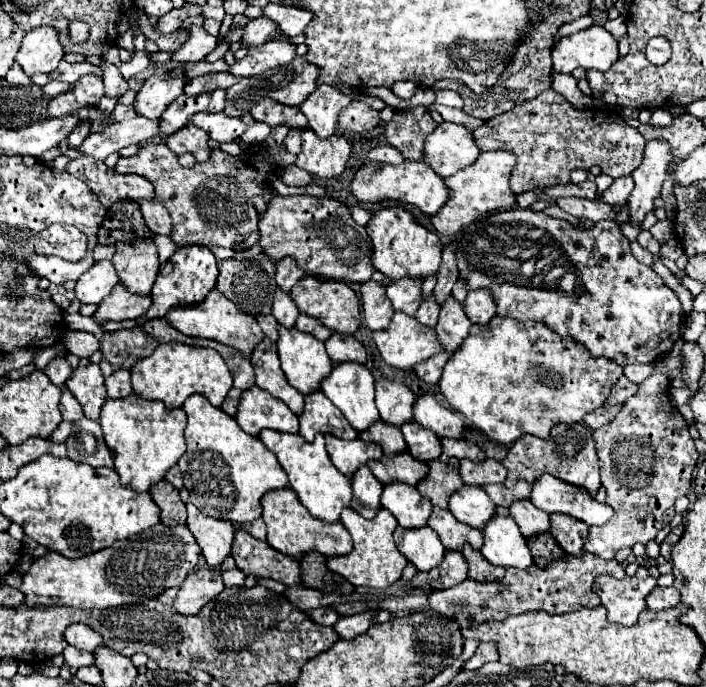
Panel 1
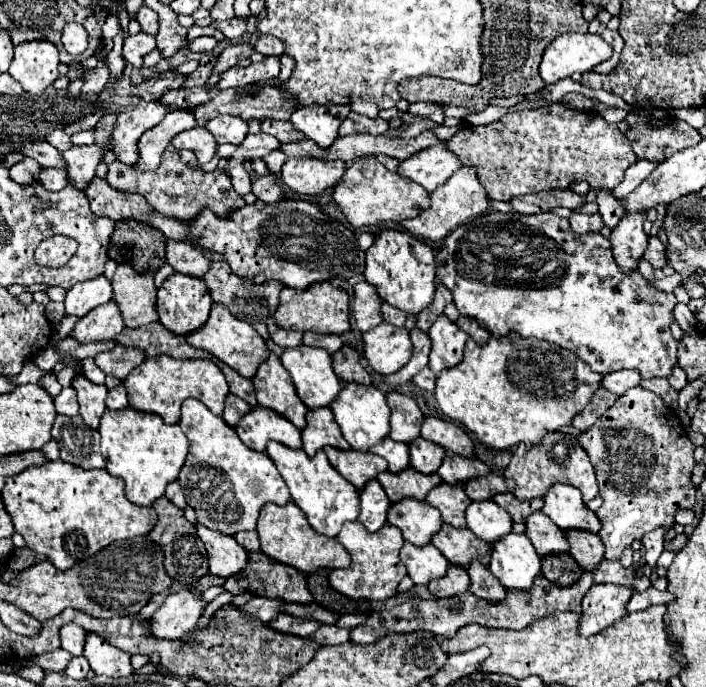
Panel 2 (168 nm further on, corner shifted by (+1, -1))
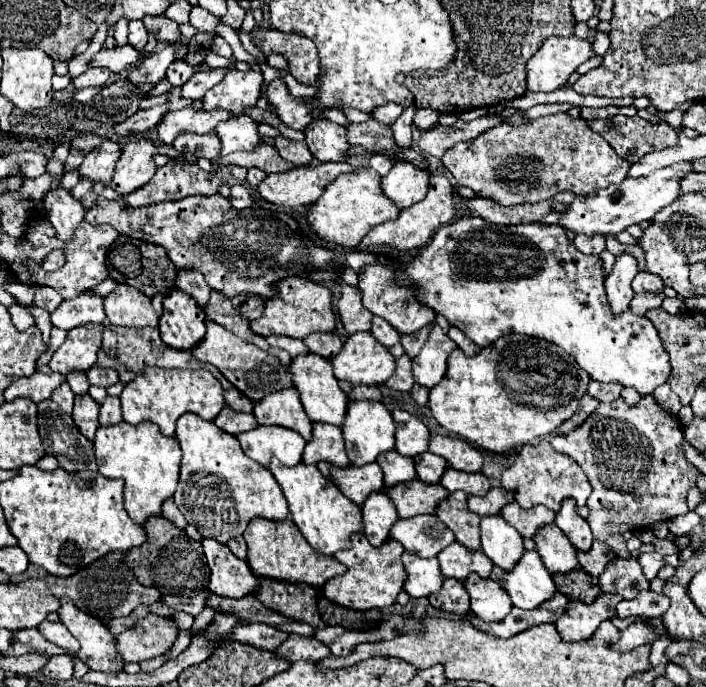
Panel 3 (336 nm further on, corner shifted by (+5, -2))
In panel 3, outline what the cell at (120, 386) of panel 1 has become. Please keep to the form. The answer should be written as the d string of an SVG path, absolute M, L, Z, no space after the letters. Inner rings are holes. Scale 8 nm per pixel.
M106 396L106 400L100 406L100 424L118 424L122 420L122 408L120 408L120 398L116 396Z

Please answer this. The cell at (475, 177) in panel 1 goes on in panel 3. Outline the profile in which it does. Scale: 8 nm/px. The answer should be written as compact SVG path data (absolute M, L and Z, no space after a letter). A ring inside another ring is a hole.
M436 174L430 178L430 188L424 200L412 204L410 208L402 210L396 222L384 222L380 226L376 226L374 230L370 230L362 242L358 244L358 248L368 250L372 246L394 246L398 250L412 250L412 248L424 248L430 238L436 234L436 230L444 224L452 224L458 220L458 210L456 210L456 188L452 186L452 182L444 176L444 174Z

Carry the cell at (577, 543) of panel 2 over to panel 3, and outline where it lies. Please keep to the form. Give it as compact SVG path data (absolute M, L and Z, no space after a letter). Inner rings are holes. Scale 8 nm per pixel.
M598 542L584 554L578 552L578 564L580 568L584 568L584 572L592 574L592 576L600 576L604 572L604 566L608 564L608 560L614 558L614 552L608 548L608 544Z

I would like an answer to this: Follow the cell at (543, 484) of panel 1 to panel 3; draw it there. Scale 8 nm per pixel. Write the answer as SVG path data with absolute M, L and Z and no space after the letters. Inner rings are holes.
M570 498L562 502L562 508L556 512L554 524L566 534L566 538L574 544L574 548L578 550L588 550L594 542L592 532L588 522L576 514L576 502L572 502Z

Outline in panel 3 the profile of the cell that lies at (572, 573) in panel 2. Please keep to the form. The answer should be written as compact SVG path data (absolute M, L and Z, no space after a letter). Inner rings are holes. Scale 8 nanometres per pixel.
M582 568L572 570L572 574L554 574L552 580L556 582L556 590L566 594L572 600L582 600L582 602L592 602L600 594L598 580L594 584L594 578L586 574Z

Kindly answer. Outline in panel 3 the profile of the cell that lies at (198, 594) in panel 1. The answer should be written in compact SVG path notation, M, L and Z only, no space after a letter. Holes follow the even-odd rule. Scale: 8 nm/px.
M148 614L138 620L130 630L116 636L116 646L124 662L142 662L170 650L178 638L174 618Z

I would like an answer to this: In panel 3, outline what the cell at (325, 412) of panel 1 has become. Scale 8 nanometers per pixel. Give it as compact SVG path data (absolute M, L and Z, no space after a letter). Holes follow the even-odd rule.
M312 426L312 440L304 448L302 462L318 464L320 460L326 460L334 466L350 464L344 450L342 430L336 430L336 426Z

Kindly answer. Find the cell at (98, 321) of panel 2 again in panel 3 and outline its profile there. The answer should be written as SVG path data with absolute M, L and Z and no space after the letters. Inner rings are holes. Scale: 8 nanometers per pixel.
M76 326L76 330L70 330L64 344L52 354L50 368L68 374L70 370L88 370L94 366L102 332L104 326Z

